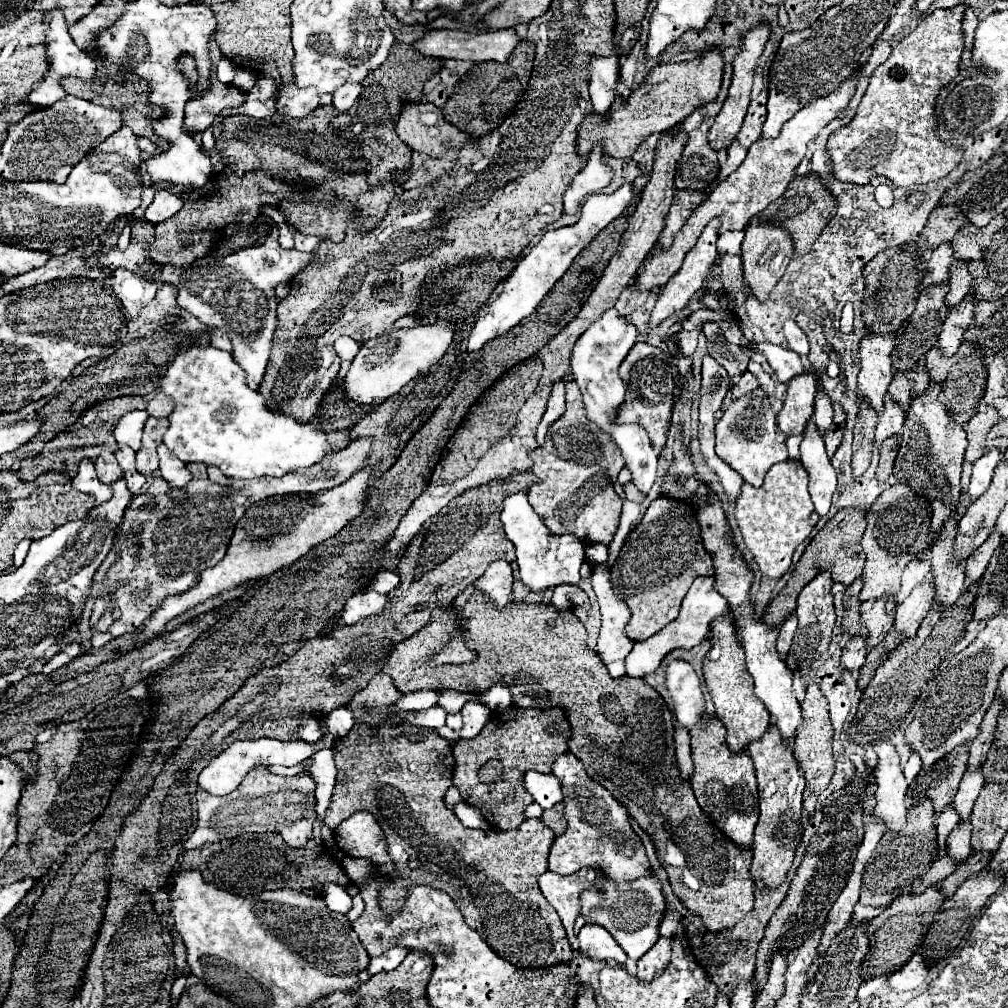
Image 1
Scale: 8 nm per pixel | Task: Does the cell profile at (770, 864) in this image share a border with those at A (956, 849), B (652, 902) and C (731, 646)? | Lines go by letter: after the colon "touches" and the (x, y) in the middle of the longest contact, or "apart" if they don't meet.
A: apart
B: apart
C: touches (759, 737)

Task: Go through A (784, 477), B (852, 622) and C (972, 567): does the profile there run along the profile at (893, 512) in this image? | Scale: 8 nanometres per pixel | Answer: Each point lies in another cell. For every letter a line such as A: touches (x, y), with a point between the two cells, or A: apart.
A: apart
B: touches (860, 591)
C: apart

